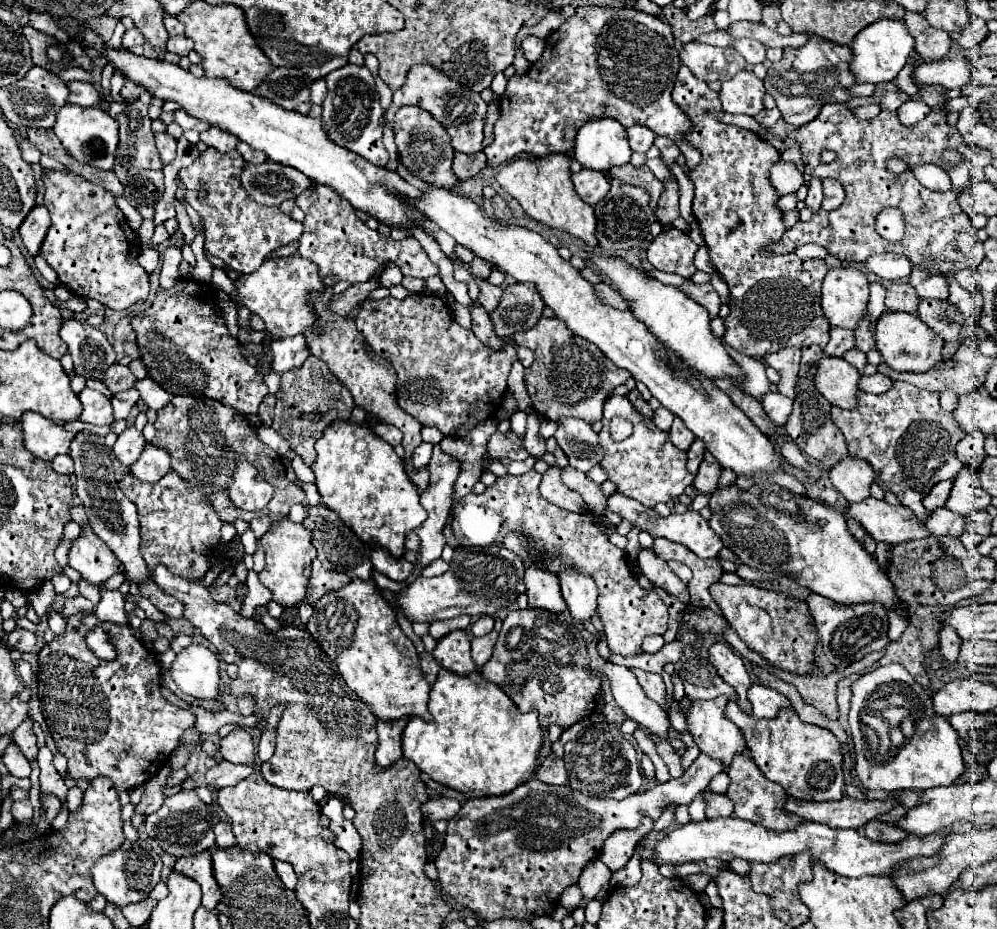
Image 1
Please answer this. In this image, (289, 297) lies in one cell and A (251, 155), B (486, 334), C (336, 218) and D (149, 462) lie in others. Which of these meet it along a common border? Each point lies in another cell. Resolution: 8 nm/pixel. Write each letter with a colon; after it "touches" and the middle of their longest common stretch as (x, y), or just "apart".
A: apart
B: apart
C: touches (314, 266)
D: apart

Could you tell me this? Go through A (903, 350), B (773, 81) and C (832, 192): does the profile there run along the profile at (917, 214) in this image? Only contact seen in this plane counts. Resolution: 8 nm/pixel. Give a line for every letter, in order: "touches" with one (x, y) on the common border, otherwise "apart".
A: apart
B: touches (821, 108)
C: touches (844, 190)

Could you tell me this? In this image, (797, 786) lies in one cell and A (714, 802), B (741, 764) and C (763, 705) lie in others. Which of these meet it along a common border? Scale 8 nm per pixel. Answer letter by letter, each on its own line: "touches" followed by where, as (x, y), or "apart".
A: apart
B: touches (765, 775)
C: touches (770, 717)

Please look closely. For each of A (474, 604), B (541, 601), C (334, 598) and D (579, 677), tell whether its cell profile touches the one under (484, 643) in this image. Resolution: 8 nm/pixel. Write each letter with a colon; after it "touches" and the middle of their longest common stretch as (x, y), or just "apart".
A: apart
B: apart
C: apart
D: touches (492, 651)

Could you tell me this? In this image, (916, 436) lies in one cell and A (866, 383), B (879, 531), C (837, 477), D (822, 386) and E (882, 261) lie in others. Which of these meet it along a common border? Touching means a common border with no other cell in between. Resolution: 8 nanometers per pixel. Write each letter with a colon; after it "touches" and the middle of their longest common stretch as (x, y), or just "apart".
A: touches (878, 392)
B: touches (913, 512)
C: touches (866, 462)
D: touches (852, 407)
E: apart

